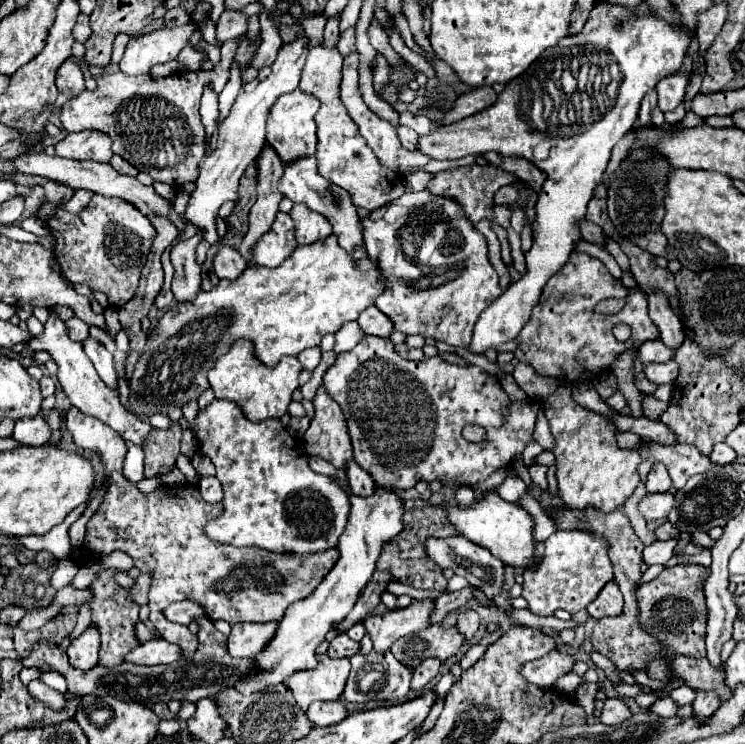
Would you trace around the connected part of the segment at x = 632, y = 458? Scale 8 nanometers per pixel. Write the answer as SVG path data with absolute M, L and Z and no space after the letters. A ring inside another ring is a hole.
M560 382L556 392L546 400L544 414L548 418L552 436L556 438L552 452L556 456L558 492L564 504L570 508L594 506L600 512L622 508L640 482L638 464L642 462L642 456L634 448L618 446L618 428L612 418L578 406L570 396L568 382Z

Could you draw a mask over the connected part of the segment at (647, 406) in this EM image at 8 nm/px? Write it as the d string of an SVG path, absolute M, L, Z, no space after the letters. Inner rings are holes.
M644 394L644 406L642 406L642 408L644 408L644 416L646 416L646 418L660 418L660 416L666 412L668 404L656 400L654 396L646 396L646 394Z

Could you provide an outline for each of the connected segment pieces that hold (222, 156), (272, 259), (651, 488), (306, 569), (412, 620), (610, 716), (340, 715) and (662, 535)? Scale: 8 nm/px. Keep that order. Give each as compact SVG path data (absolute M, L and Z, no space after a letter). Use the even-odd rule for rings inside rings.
M302 36L302 40L294 40L294 44L286 44L286 48L280 48L270 76L262 80L256 86L256 90L240 92L236 102L230 108L228 118L220 124L216 148L210 156L204 158L200 176L196 180L196 188L190 194L190 202L184 212L184 220L196 226L196 230L202 232L202 238L208 240L210 244L218 244L220 240L218 230L216 230L216 218L218 218L220 206L228 200L238 202L238 180L244 174L246 166L258 158L258 154L262 152L266 144L264 136L266 136L266 118L270 112L270 104L274 104L274 100L282 92L292 92L298 88L302 64L306 62L306 52L308 52L306 36Z
M278 212L276 222L268 236L262 236L262 240L254 246L254 262L258 266L276 268L280 266L296 248L296 236L294 236L294 222L288 214Z
M654 464L648 474L648 480L646 480L646 490L648 492L668 492L670 486L672 486L672 480L670 480L666 466Z
M84 414L84 448L102 454L110 484L102 506L90 518L86 530L86 546L96 554L122 550L134 558L140 572L152 572L150 586L150 622L168 642L180 644L184 658L190 658L196 648L196 636L182 624L172 624L164 618L164 608L176 600L198 602L208 618L222 618L230 624L238 622L280 622L284 610L314 592L324 576L340 558L338 548L318 552L314 556L270 554L262 548L230 548L206 540L204 526L222 514L222 504L202 500L198 488L160 488L152 494L142 494L134 482L122 476L126 456L124 440L98 418ZM182 490L182 496L180 496Z
M414 600L408 608L366 618L364 626L374 642L374 650L386 652L398 638L418 632L420 628L428 628L432 608L434 608L432 600L422 600L422 602Z
M608 698L604 702L604 708L602 708L602 714L600 714L600 722L602 724L620 724L624 720L628 720L632 716L630 708L620 700L620 698Z
M342 700L326 702L326 704L318 702L318 704L310 704L306 716L314 726L332 726L332 724L344 720L348 716L348 710L342 704Z
M666 522L666 524L662 524L662 526L656 528L658 540L672 540L672 538L676 538L678 534L680 534L680 530L678 530L676 526L672 526L670 522Z

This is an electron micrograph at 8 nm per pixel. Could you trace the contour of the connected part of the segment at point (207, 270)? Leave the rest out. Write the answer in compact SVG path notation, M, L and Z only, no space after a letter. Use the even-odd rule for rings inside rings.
M210 252L208 260L202 264L202 290L212 290L220 282L220 278L212 270L212 256L214 252Z

